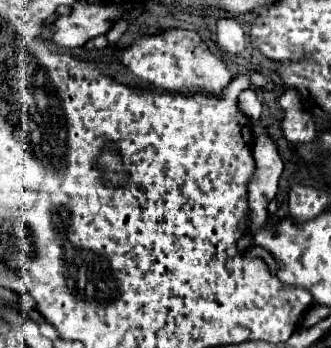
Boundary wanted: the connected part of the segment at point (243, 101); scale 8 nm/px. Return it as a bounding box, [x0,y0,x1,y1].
[238,89,263,125]

